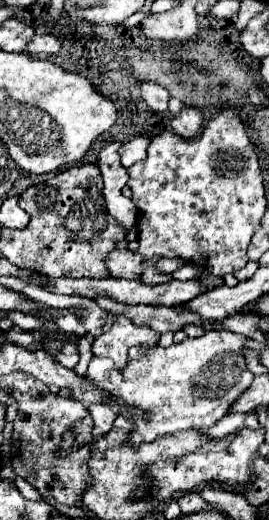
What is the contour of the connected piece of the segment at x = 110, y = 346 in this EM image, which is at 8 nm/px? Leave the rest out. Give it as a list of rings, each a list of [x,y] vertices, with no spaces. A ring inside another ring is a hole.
[[[116,315],[112,329],[108,333],[102,333],[94,343],[92,343],[92,353],[110,357],[114,359],[116,367],[124,367],[128,363],[128,349],[138,347],[142,353],[154,348],[160,341],[158,333],[152,333],[152,329],[144,329],[138,325],[132,325],[128,317]]]

